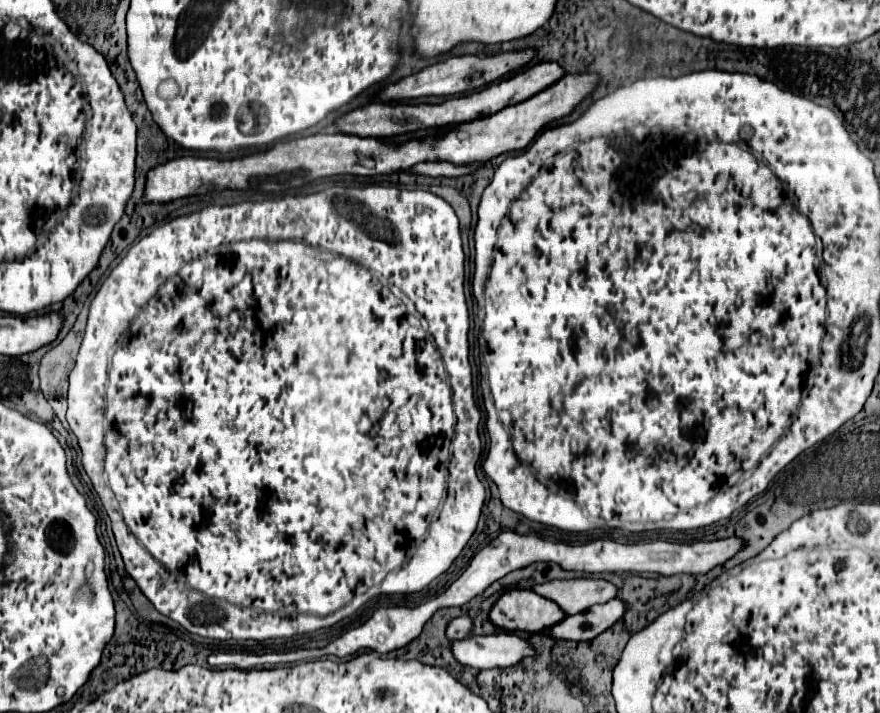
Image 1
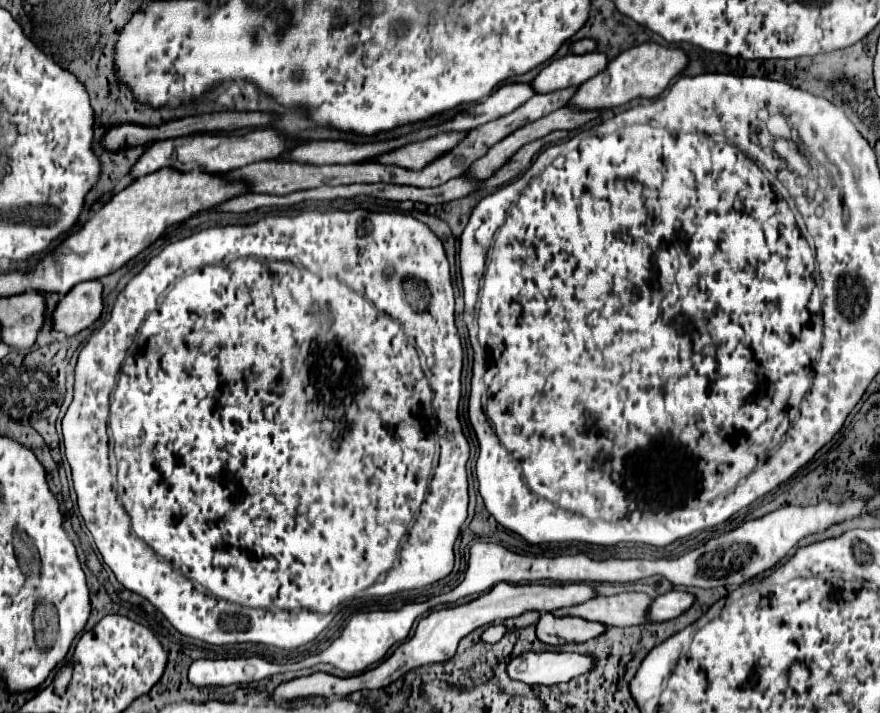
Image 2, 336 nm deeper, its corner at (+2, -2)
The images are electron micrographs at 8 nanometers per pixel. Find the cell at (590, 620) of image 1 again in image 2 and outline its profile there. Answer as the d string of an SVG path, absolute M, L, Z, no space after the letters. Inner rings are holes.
M669 591L665 595L659 595L653 601L653 607L649 609L649 619L653 621L669 621L685 613L695 601L695 595L687 591Z

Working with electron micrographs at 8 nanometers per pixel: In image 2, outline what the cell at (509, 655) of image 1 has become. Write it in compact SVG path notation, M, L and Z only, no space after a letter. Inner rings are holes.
M523 653L507 665L511 679L527 685L559 685L587 675L597 667L593 655L579 653Z

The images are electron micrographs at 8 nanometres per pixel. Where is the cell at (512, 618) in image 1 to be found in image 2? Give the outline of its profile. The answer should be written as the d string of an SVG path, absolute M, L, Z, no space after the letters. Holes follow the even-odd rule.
M541 615L537 623L537 637L547 645L565 645L565 643L585 643L603 635L607 627L603 623L591 623L577 617L553 617Z

